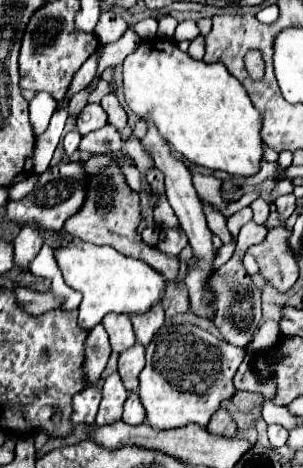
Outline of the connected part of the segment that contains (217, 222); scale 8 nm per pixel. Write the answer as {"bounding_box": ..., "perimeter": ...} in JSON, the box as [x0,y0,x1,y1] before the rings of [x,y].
{"bounding_box":[203,200,233,244],"perimeter":[[[203,200],[203,210],[205,210],[205,218],[207,218],[207,224],[209,224],[209,230],[213,234],[217,234],[223,244],[233,242],[233,234],[227,230],[227,218],[213,204],[209,204],[205,200]]]}

